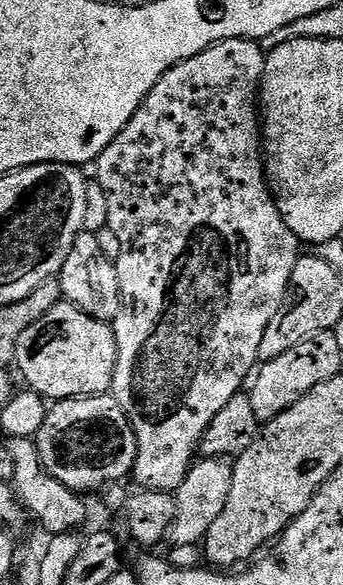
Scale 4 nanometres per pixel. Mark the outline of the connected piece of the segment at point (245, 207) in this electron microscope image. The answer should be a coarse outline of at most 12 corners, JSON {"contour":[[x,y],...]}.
{"contour":[[257,40],[152,86],[98,155],[112,395],[177,493],[259,367],[300,241]]}

